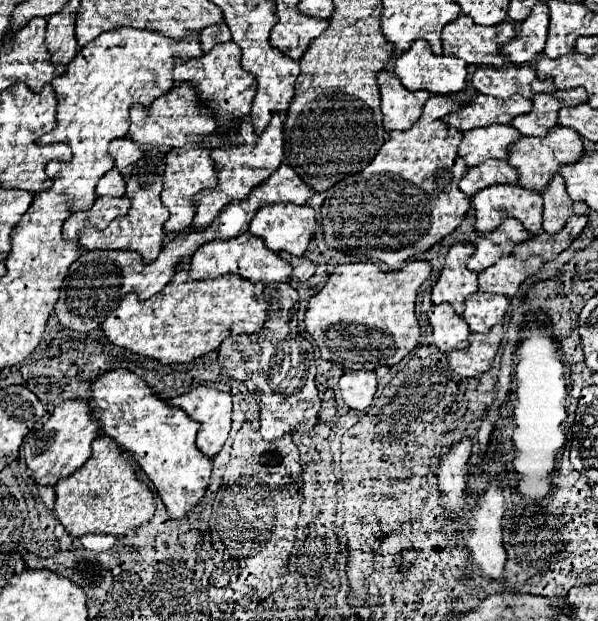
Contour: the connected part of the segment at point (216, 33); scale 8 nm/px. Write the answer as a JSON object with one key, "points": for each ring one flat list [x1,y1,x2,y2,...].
{"points":[[223,21,217,23,217,25,205,27,205,29,201,31,201,47,203,47,205,53,207,53,213,45,225,43,225,41,231,41,231,33,229,33,229,29,227,29,227,25,225,25]]}

